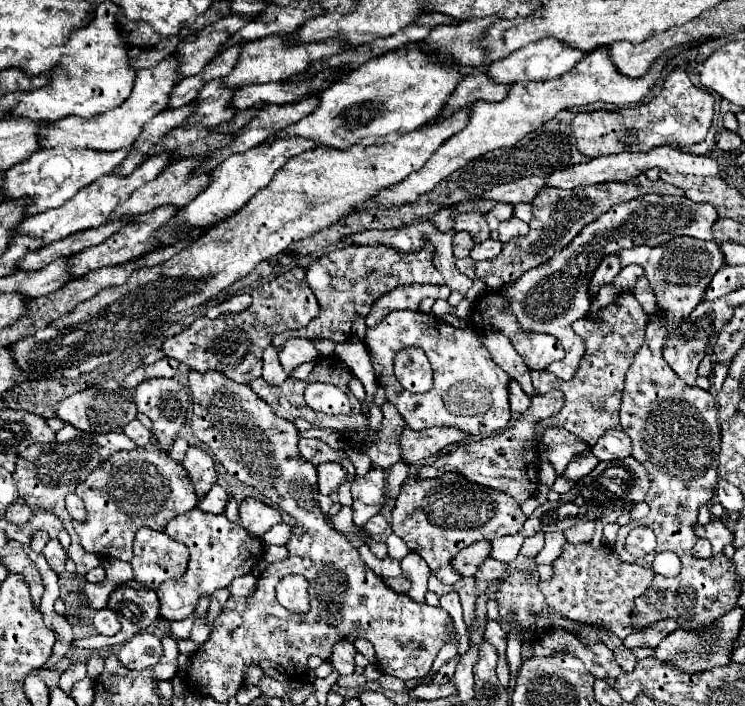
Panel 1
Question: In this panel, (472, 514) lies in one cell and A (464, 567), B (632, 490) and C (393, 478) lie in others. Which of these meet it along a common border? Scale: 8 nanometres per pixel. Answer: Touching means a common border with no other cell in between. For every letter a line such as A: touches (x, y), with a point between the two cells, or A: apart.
A: touches (459, 551)
B: touches (509, 534)
C: touches (401, 487)

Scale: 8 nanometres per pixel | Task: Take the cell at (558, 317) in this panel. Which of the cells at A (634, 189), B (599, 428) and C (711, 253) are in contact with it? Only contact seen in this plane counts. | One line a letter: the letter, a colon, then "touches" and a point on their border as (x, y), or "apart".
A: touches (589, 223)
B: touches (581, 357)
C: touches (665, 242)

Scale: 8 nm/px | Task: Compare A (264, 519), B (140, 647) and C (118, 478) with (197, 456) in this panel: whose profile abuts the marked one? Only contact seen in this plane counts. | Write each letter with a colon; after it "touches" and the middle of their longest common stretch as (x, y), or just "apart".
A: apart
B: apart
C: touches (190, 482)

